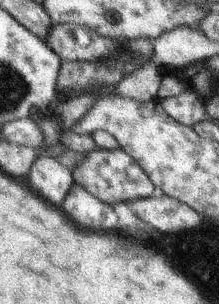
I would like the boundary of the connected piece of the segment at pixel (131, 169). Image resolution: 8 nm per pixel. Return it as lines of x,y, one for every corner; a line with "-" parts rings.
98,149
84,153
82,161
71,171
72,184
79,185
87,193
104,201
107,205
113,207
115,204
128,203
136,199
145,199
157,192
146,173
138,166
135,160
132,160
128,154
118,149

